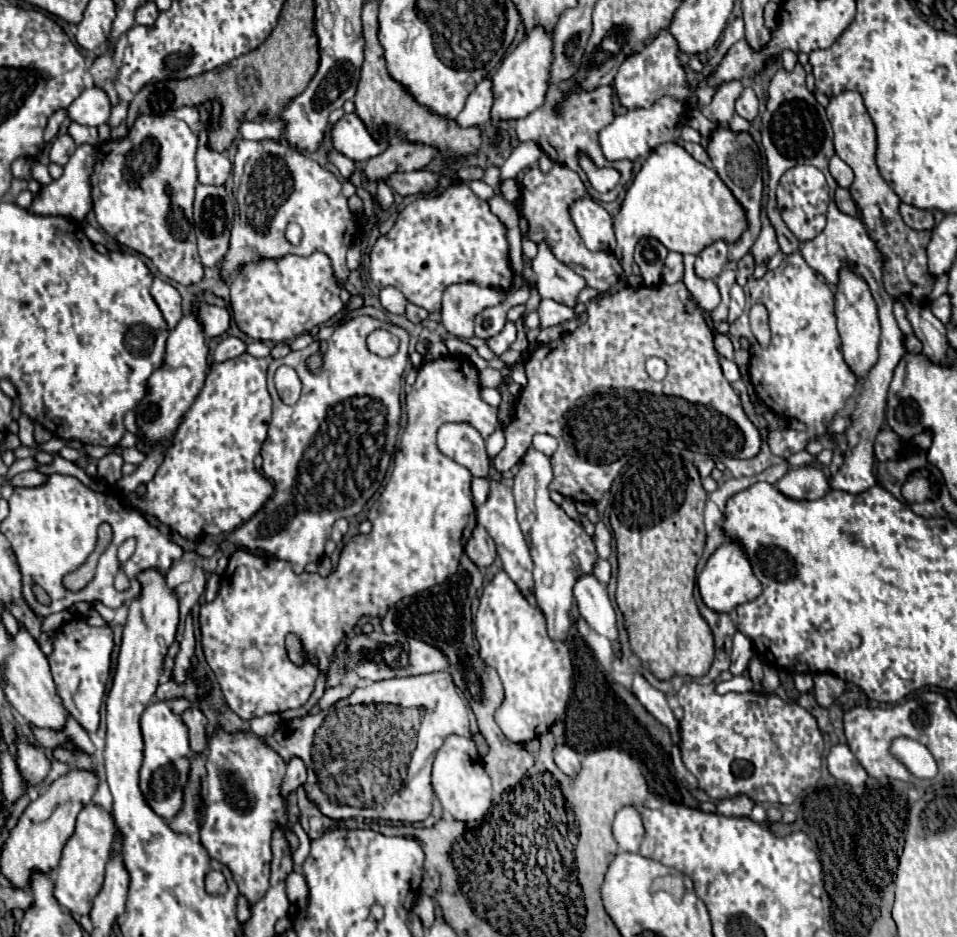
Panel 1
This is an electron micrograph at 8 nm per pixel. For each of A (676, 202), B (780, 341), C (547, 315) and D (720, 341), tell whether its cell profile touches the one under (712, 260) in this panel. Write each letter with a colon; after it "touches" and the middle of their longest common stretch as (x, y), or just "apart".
A: touches (714, 242)
B: apart
C: apart
D: apart

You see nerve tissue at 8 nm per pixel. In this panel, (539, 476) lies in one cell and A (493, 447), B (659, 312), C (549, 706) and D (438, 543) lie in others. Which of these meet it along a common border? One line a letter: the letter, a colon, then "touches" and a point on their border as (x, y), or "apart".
A: apart
B: touches (553, 474)
C: touches (547, 624)
D: apart

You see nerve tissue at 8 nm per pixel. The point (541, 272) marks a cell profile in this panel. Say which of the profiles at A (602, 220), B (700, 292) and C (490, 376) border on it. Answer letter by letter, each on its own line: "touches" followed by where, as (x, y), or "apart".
A: apart
B: apart
C: apart

